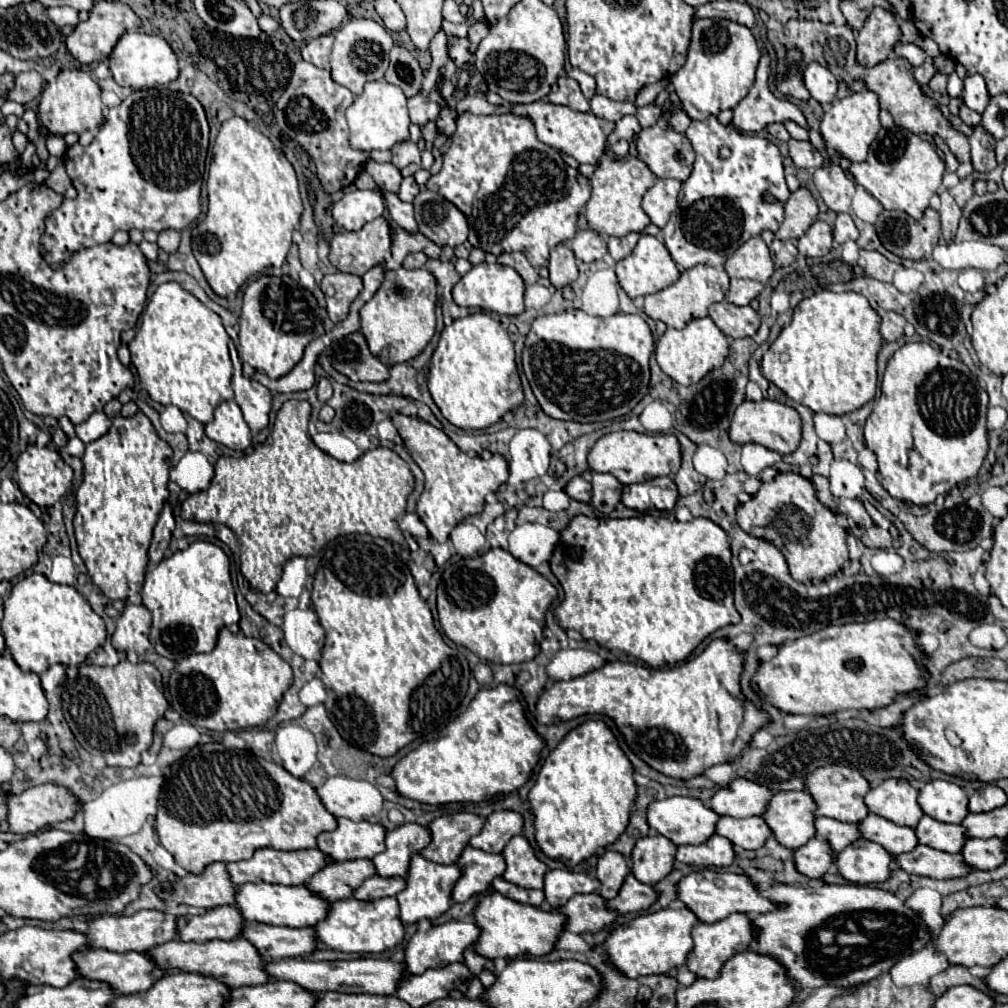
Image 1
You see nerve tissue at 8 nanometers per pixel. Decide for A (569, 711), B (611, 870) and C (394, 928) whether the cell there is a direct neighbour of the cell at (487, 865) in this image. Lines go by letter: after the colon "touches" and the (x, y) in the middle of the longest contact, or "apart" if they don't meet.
A: apart
B: apart
C: apart

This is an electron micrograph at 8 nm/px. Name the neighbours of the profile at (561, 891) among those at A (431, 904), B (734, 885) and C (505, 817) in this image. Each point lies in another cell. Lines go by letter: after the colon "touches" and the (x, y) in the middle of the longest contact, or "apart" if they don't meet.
A: apart
B: apart
C: apart

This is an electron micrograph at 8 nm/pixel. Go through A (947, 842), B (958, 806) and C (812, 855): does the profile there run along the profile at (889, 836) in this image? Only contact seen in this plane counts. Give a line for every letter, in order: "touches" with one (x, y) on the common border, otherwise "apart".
A: touches (915, 836)
B: apart
C: apart

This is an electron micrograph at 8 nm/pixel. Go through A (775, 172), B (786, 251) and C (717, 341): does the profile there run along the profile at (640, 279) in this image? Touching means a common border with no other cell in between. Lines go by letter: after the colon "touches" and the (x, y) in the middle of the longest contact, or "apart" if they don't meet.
A: touches (670, 255)
B: apart
C: apart

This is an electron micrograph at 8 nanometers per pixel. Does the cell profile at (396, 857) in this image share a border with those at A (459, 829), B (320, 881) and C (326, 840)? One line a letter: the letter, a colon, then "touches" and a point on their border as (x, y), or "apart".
A: touches (429, 840)
B: touches (373, 866)
C: touches (383, 846)

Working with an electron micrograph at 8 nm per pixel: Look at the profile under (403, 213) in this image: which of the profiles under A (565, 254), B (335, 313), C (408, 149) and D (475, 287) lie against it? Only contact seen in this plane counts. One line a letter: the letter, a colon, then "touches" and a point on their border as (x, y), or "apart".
A: apart
B: apart
C: apart
D: apart

